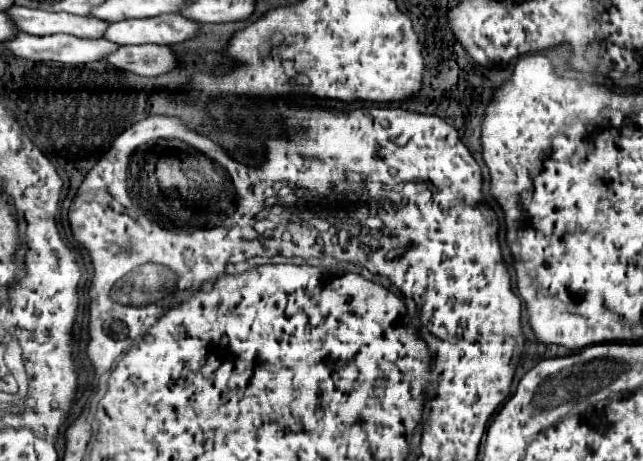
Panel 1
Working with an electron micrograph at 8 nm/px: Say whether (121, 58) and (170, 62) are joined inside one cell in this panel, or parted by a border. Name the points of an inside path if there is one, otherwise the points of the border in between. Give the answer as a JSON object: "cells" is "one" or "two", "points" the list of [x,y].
{"cells":"one","points":[[125,66]]}

